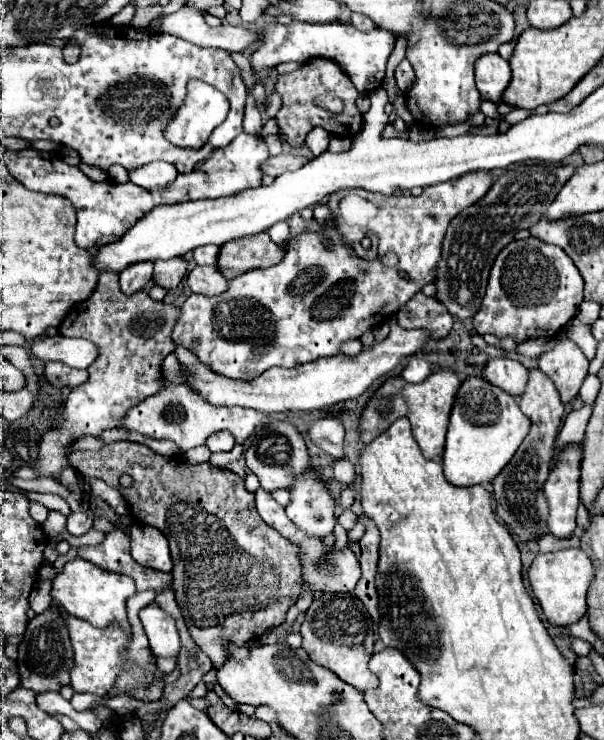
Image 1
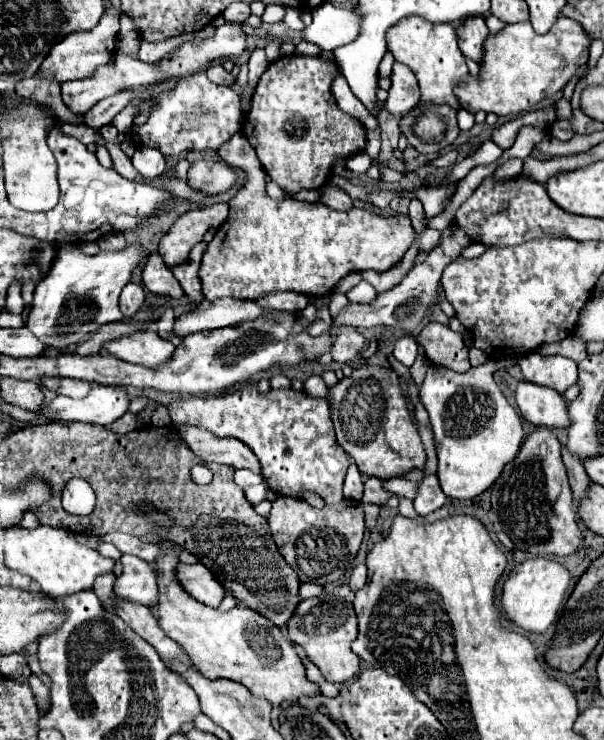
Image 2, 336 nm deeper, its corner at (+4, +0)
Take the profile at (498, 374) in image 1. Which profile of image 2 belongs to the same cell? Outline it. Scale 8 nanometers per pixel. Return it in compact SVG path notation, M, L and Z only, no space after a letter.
M519 380L515 388L515 400L521 416L535 426L565 428L565 424L569 424L567 402L553 388Z

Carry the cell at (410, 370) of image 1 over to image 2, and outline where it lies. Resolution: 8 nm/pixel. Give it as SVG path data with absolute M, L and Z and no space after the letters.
M403 336L395 342L395 350L393 350L393 356L405 364L405 366L411 366L415 356L417 356L417 342L413 336Z

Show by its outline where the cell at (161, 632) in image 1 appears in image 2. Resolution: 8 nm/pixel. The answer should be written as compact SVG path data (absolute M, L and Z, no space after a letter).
M129 554L121 556L121 564L123 574L115 580L115 594L123 600L145 604L149 610L153 610L159 604L159 588L153 566Z

